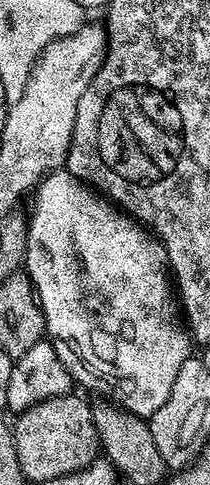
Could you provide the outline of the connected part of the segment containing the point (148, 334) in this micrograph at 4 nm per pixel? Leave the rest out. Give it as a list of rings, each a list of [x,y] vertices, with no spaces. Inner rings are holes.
[[[66,169],[51,172],[47,178],[40,180],[34,188],[35,204],[31,207],[27,219],[27,250],[25,258],[25,274],[29,280],[29,286],[37,300],[37,306],[43,317],[45,335],[53,344],[59,360],[67,367],[76,384],[84,387],[82,390],[96,391],[104,400],[110,401],[116,407],[129,412],[131,415],[150,417],[169,399],[169,389],[173,389],[173,380],[177,377],[181,365],[192,358],[193,340],[180,318],[181,311],[177,306],[176,296],[173,294],[173,283],[169,278],[169,264],[167,251],[163,244],[150,230],[145,229],[144,224],[136,221],[132,216],[122,210],[113,210],[110,202],[104,201],[92,188],[82,183],[77,177],[73,177]]]

